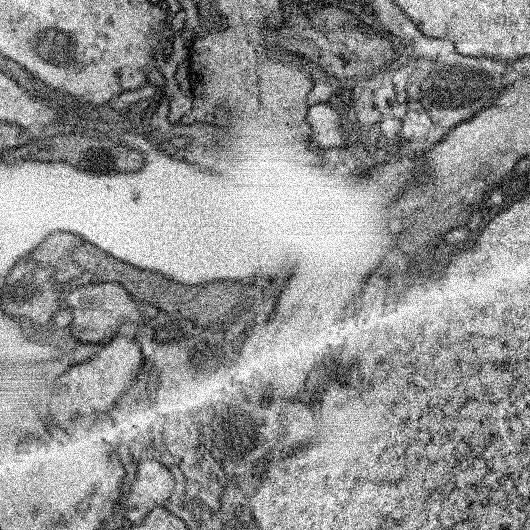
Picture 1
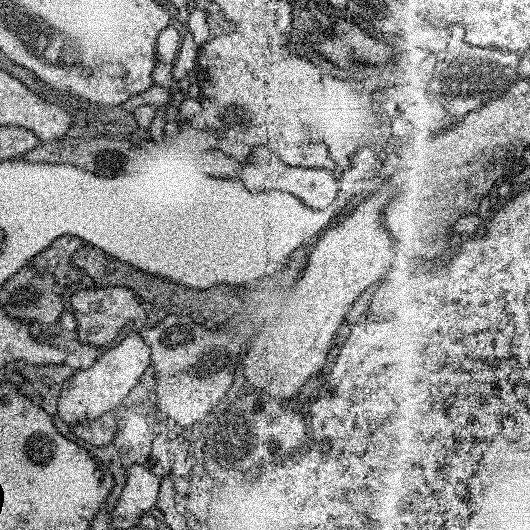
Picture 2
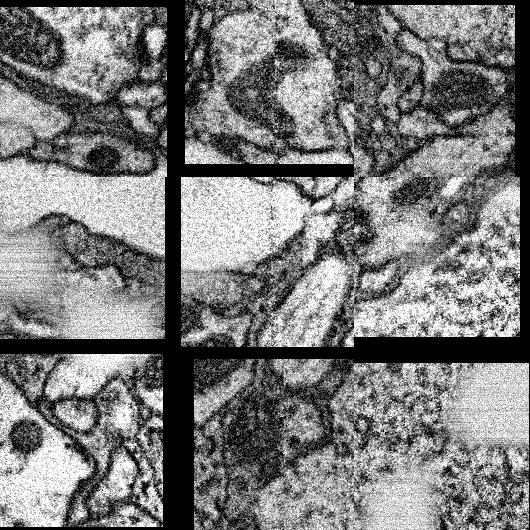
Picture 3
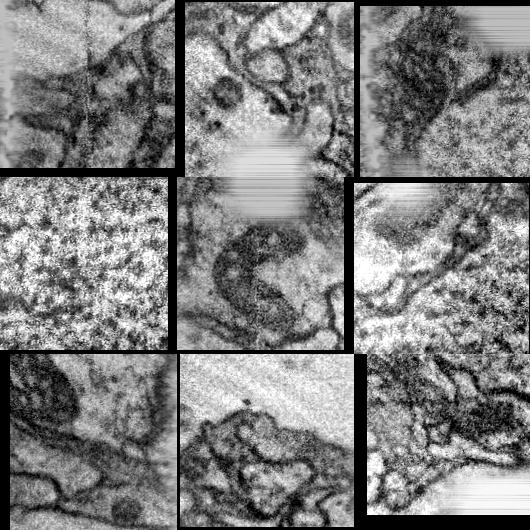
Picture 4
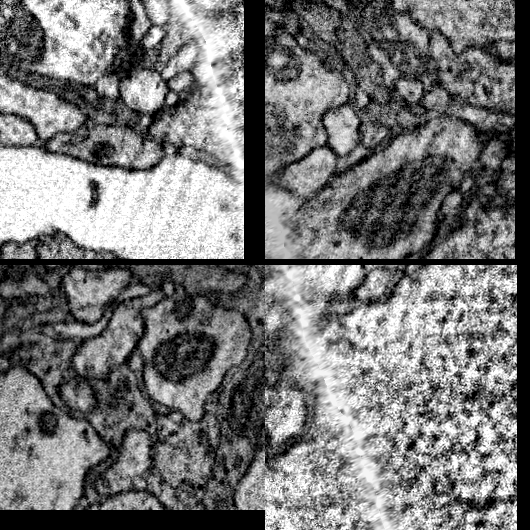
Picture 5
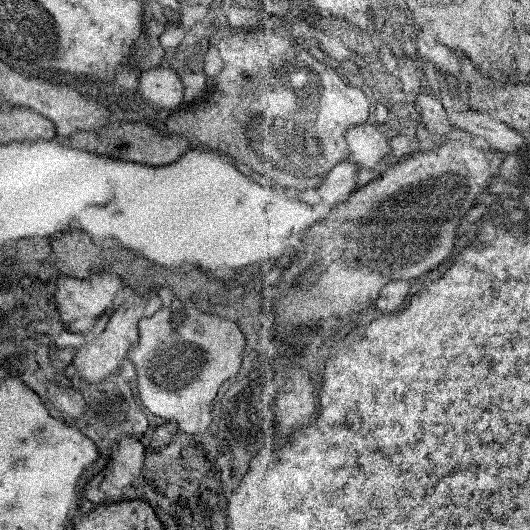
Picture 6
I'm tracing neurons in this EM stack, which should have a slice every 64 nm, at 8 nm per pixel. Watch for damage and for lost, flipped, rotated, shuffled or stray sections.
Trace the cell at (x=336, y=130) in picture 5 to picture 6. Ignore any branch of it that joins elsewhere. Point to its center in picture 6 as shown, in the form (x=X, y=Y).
(x=370, y=147)

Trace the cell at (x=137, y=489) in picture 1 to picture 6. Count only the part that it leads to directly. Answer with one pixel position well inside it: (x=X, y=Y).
(x=125, y=464)

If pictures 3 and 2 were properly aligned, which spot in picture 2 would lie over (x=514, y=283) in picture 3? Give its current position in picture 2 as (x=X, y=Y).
(x=525, y=293)

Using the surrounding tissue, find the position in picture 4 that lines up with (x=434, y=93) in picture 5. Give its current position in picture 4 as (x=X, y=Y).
(x=467, y=440)

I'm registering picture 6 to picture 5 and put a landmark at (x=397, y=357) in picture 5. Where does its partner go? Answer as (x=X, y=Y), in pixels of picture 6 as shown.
(x=415, y=368)

